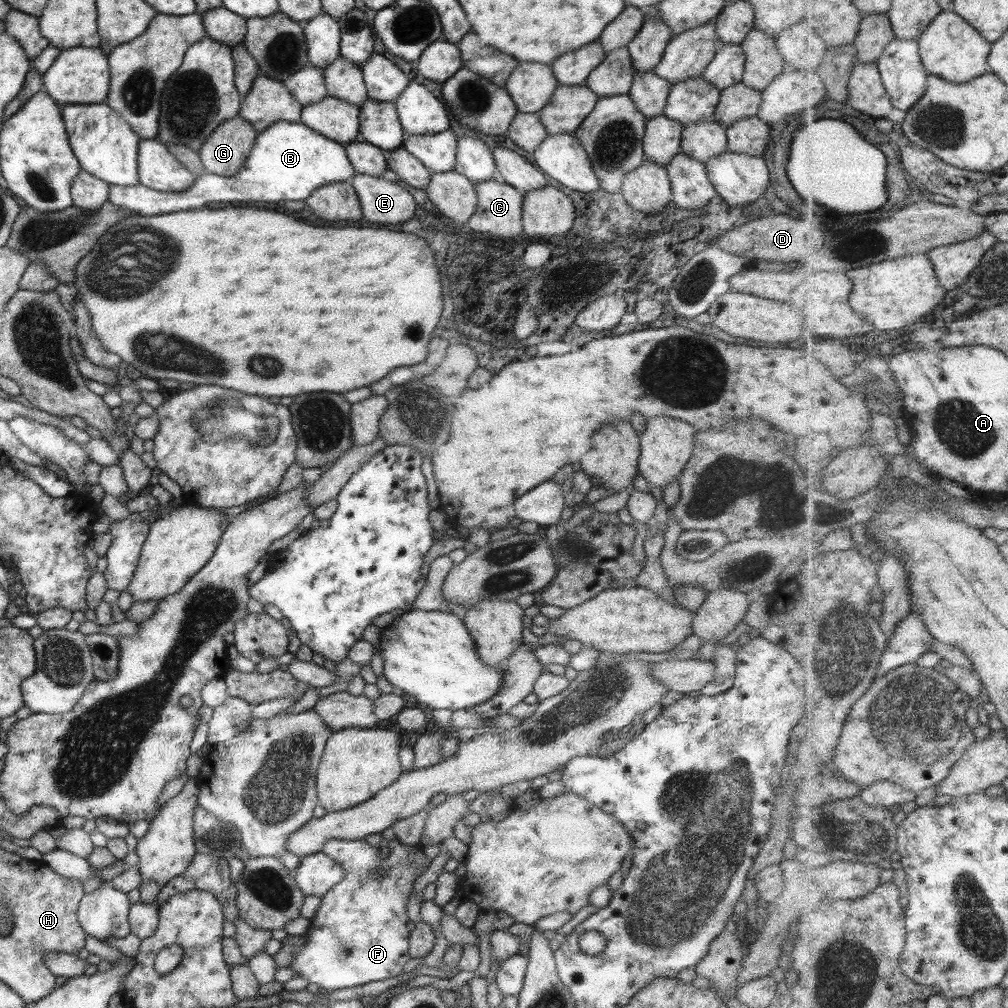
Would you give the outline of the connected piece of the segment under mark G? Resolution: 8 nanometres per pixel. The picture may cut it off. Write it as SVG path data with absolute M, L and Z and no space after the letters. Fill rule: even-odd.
M238 115L224 120L197 150L206 172L235 176L243 168L256 135L253 127Z

